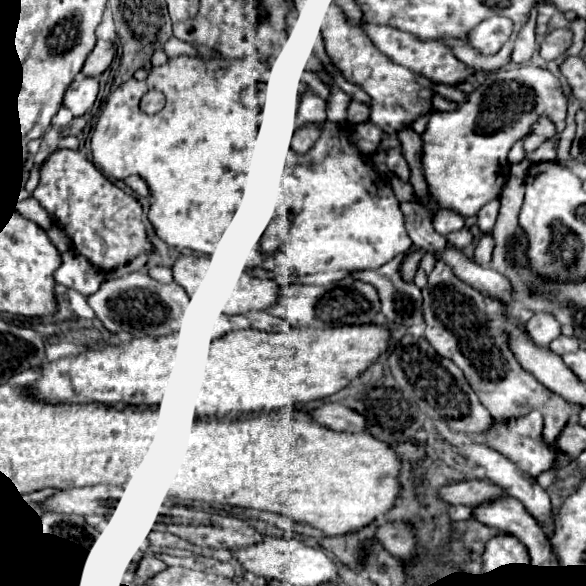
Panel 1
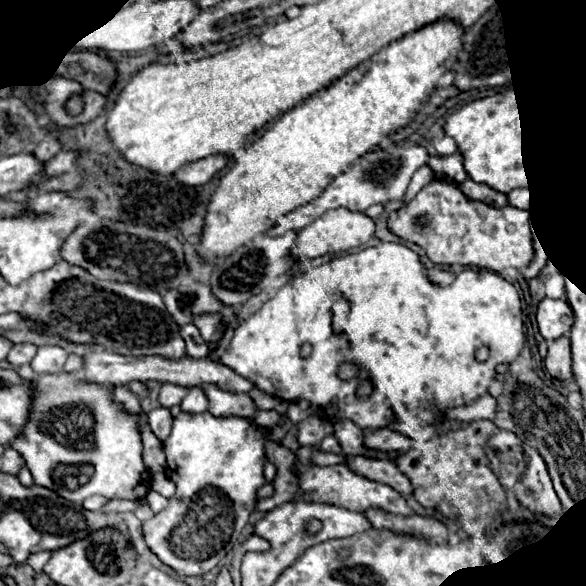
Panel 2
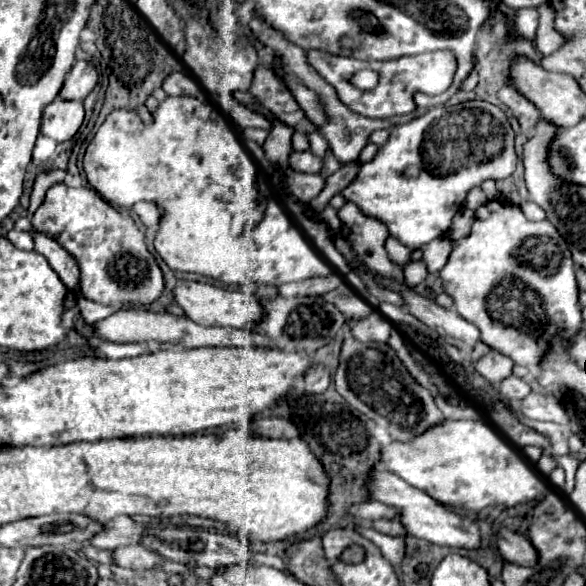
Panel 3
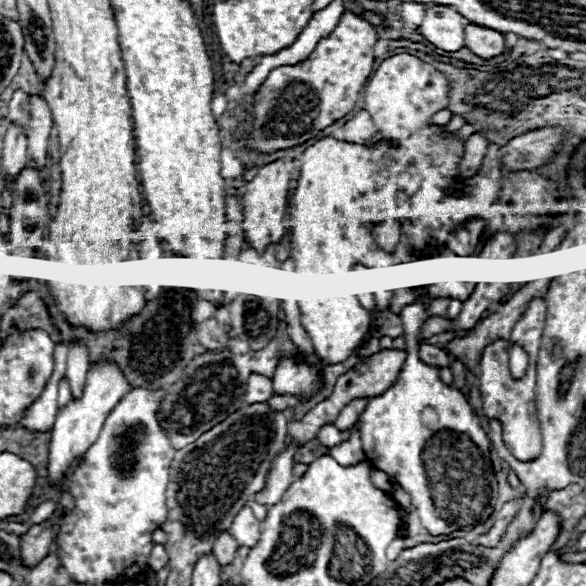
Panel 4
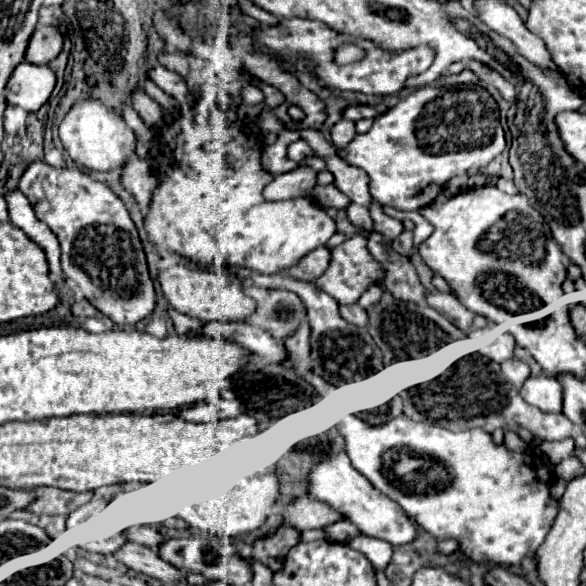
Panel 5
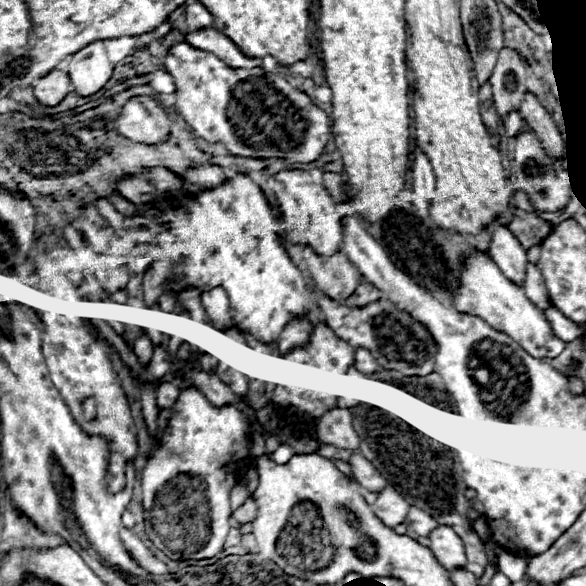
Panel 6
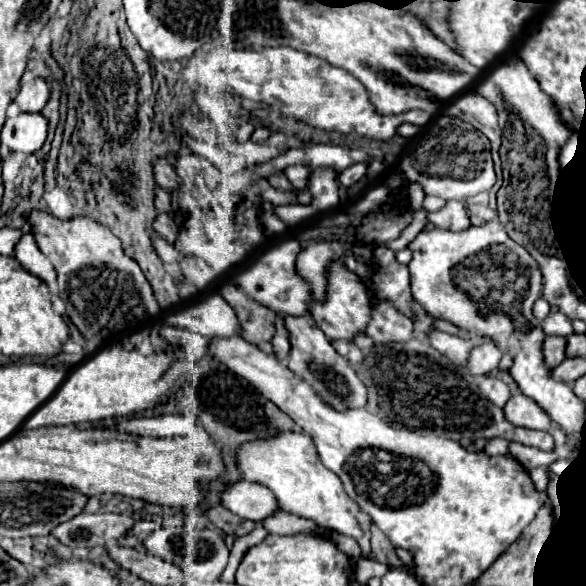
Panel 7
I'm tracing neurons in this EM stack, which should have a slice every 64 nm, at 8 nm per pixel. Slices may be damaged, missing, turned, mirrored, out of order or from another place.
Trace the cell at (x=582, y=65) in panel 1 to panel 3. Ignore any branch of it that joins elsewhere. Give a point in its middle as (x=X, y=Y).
(x=528, y=115)

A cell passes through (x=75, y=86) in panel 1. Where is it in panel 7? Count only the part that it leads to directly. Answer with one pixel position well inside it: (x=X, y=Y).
(x=26, y=133)

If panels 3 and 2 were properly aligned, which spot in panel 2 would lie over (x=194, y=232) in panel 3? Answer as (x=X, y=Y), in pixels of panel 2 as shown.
(x=383, y=286)

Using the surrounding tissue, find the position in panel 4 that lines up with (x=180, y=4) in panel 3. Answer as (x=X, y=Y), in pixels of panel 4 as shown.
(x=582, y=158)

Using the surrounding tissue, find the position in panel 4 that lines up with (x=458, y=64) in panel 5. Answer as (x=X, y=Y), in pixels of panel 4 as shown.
(x=512, y=480)

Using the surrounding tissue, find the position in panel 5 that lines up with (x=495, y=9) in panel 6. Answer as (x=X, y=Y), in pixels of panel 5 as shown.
(x=30, y=517)

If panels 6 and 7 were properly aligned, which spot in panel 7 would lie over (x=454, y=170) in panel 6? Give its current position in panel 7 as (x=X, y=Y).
(x=167, y=463)

